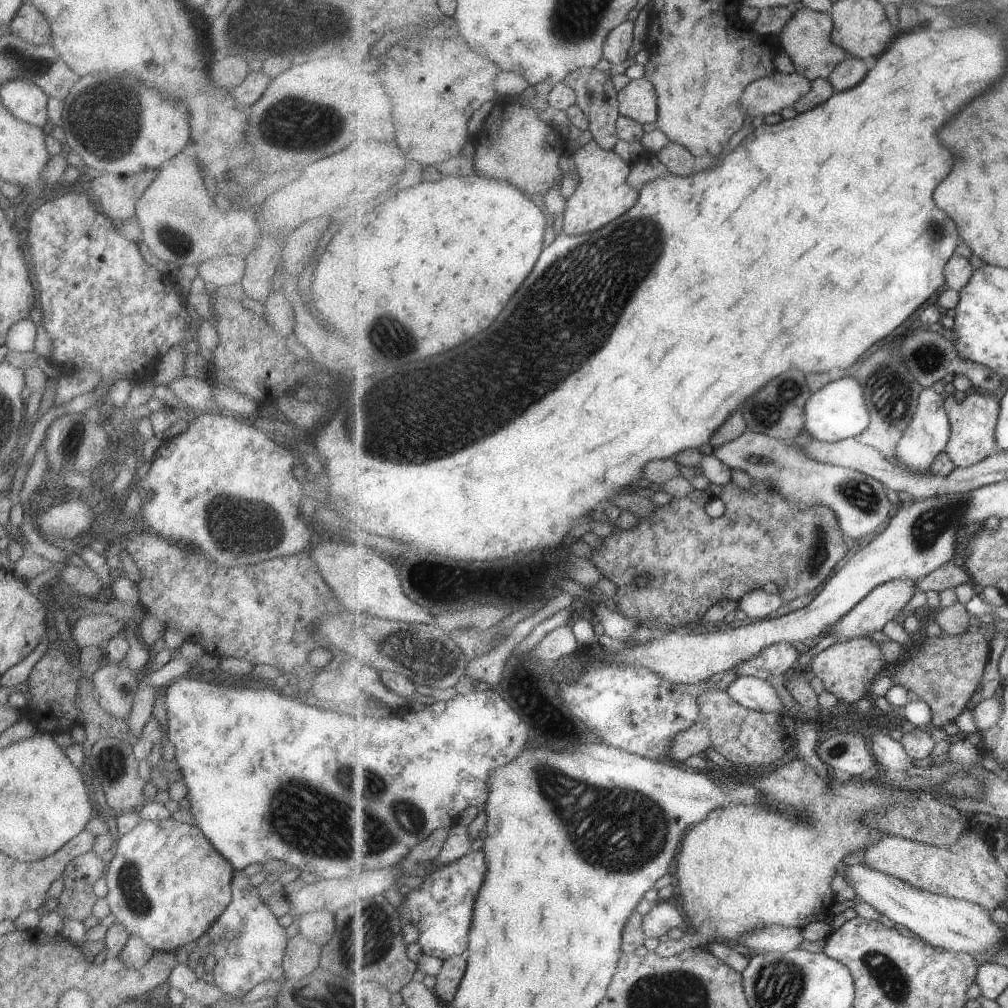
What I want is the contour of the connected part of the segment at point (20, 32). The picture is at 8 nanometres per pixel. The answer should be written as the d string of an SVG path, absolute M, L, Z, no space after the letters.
M24 1L8 24L8 33L20 37L31 45L50 45L51 28L44 15L30 3Z

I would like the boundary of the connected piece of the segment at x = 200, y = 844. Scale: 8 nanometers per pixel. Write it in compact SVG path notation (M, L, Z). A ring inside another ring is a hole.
M172 816L161 821L142 820L117 840L114 857L104 872L109 889L105 897L115 920L122 923L130 935L141 938L155 951L176 952L180 946L208 933L226 910L232 900L230 885L235 870L198 827L180 823Z

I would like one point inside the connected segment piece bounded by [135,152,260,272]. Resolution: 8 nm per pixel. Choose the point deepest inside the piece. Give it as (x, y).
(181, 225)

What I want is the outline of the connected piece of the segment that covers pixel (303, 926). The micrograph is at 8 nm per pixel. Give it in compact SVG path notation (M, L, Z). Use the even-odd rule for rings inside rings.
M326 909L310 911L299 916L299 919L300 932L314 944L322 947L332 940L336 928L333 911Z

